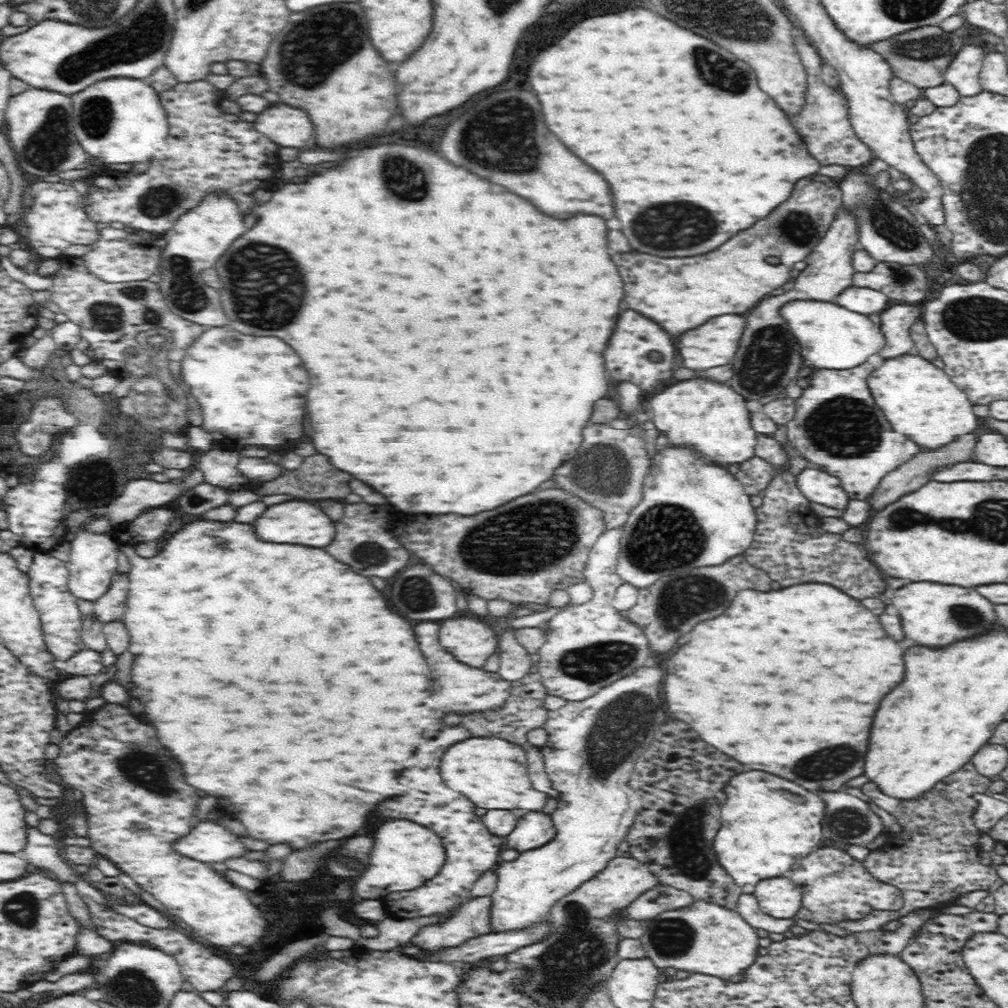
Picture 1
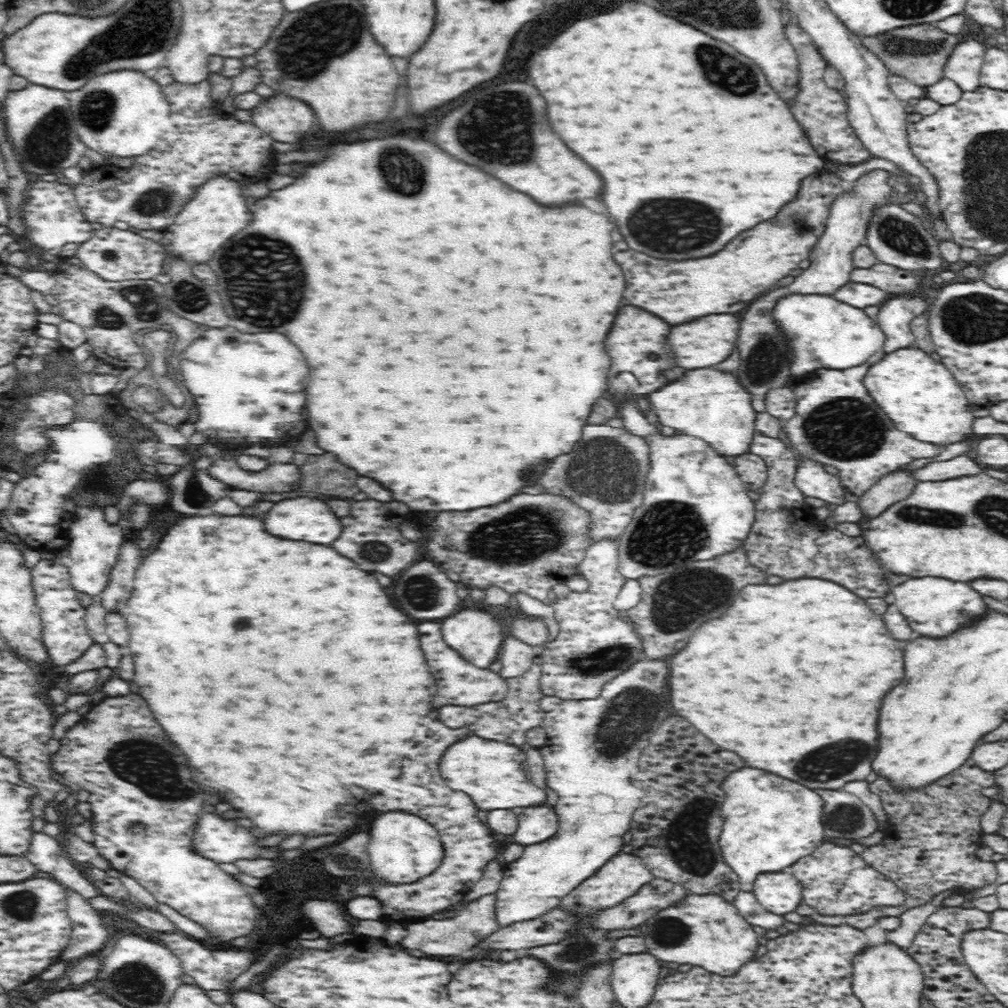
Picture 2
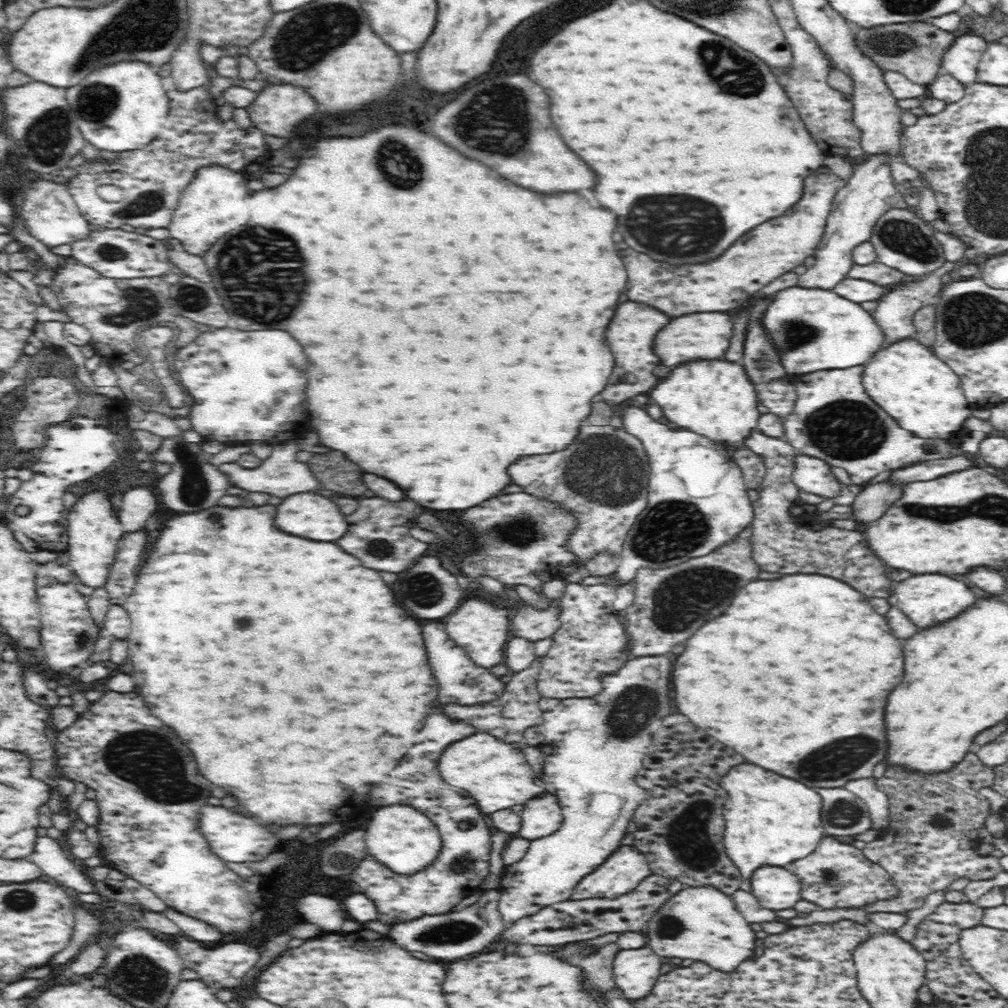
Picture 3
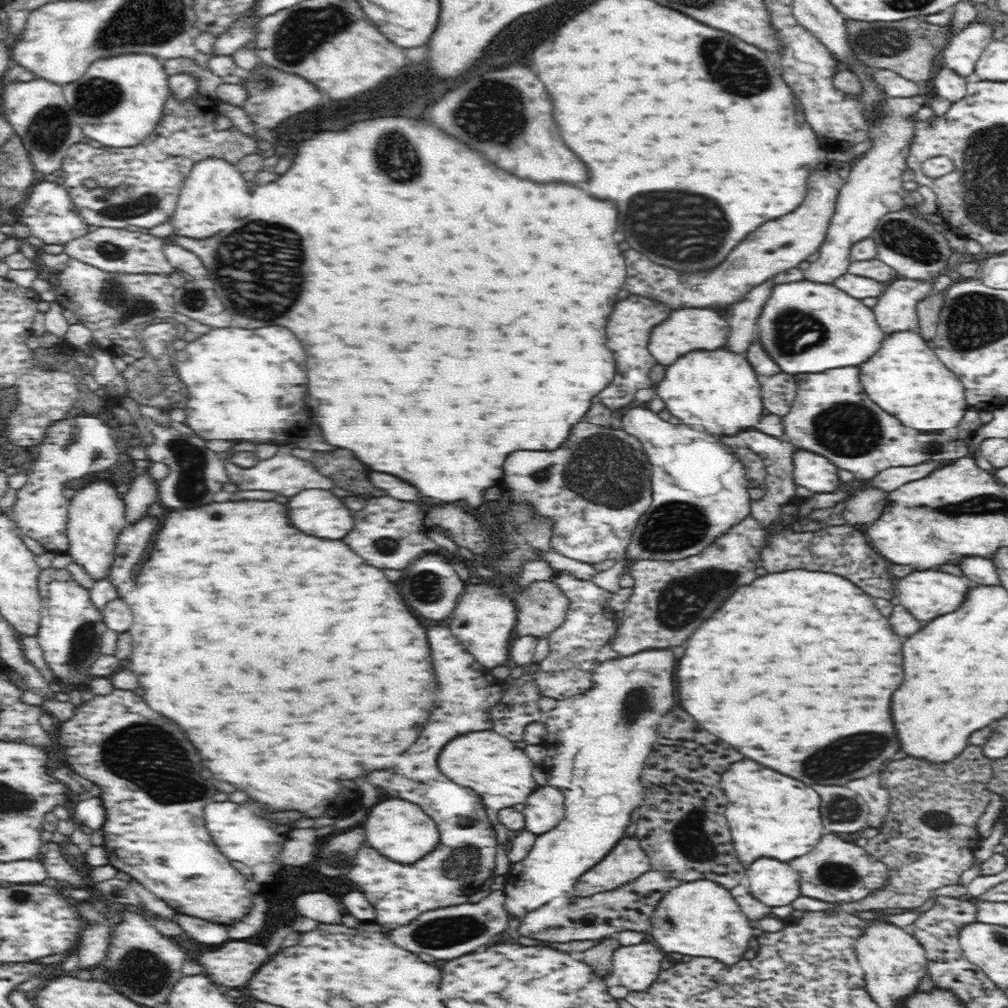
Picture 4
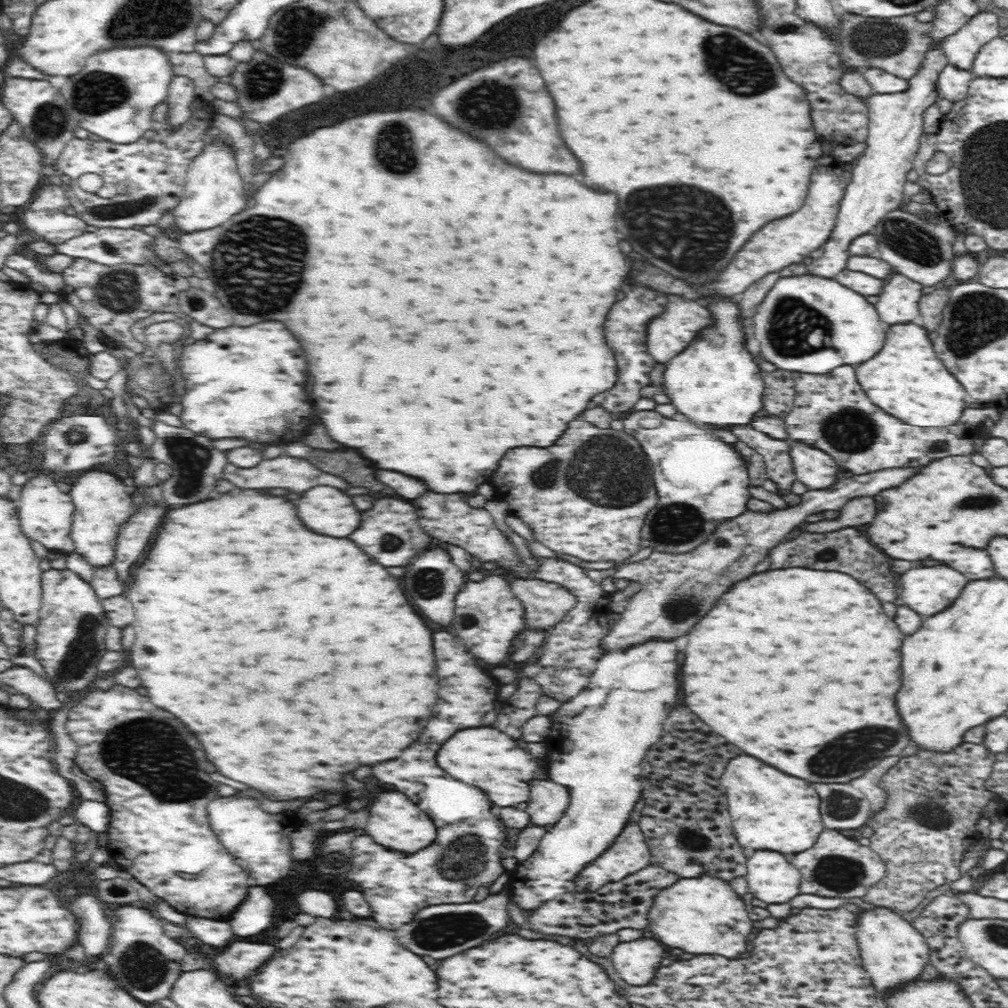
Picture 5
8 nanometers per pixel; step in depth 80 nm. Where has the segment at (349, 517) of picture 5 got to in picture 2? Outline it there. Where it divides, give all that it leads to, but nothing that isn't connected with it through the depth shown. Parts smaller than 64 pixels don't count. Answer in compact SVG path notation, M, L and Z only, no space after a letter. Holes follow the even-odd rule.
M286 498L282 502L274 504L274 508L268 512L266 516L266 530L270 534L276 534L280 538L288 538L288 540L304 540L304 542L312 542L312 544L332 544L338 534L342 532L342 522L334 511L318 498Z

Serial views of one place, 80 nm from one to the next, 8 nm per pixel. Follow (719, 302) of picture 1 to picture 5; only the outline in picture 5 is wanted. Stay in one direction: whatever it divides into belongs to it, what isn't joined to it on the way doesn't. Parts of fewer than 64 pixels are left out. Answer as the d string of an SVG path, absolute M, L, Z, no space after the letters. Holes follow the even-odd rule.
M824 158L824 162L818 162L820 166L814 168L812 174L812 182L810 182L810 190L806 196L804 206L790 214L786 220L774 220L768 222L766 226L762 226L762 230L758 230L746 244L744 248L734 256L734 260L728 264L728 268L718 276L718 280L714 284L708 284L706 288L692 288L686 286L686 282L666 274L660 268L654 268L646 262L646 270L632 272L632 278L636 278L638 282L660 290L664 294L680 294L684 298L696 300L702 298L704 294L718 294L722 297L738 297L742 292L745 292L754 282L761 280L766 274L770 272L778 272L790 264L802 262L807 256L827 241L831 235L831 230L835 226L835 220L839 213L839 202L842 200L843 194L846 190L846 185L849 180L844 176L844 169L842 164L833 159Z

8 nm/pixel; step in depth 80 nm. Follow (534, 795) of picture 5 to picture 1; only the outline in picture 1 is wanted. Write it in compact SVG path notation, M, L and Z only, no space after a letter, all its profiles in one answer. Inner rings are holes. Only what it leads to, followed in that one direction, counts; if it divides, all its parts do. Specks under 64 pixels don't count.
M544 811L528 812L518 818L515 829L504 838L504 847L524 852L542 847L555 835L554 821Z

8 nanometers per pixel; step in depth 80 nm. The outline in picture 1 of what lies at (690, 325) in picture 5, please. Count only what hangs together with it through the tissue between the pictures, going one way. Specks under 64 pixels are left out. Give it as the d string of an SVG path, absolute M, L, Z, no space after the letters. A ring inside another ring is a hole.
M724 314L711 320L712 322L706 322L694 330L683 333L676 342L678 353L682 357L682 366L691 368L698 373L709 372L716 366L732 363L738 350L742 330L747 326L744 315ZM686 334L690 334L690 336L686 336Z

